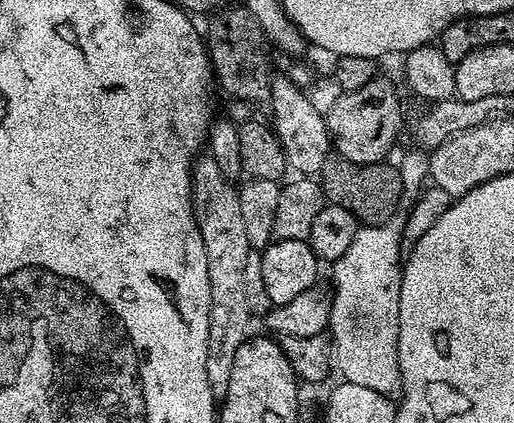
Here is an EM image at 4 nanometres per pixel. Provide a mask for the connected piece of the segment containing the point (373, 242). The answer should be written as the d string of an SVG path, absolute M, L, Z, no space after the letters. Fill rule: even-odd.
M417 150L406 152L402 156L402 164L397 165L402 179L402 197L398 208L382 224L369 225L359 236L352 238L352 246L344 250L339 260L333 261L334 284L332 283L333 300L328 332L332 337L333 359L336 361L336 372L347 384L365 386L368 390L376 390L391 402L401 401L402 375L400 374L400 358L398 357L398 339L400 338L400 282L404 261L400 256L402 235L406 219L414 208L418 197L422 195L430 180L430 152Z

